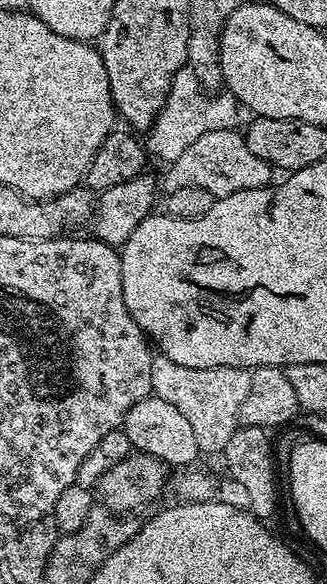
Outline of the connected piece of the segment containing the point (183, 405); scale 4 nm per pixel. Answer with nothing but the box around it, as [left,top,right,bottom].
[152,354,251,454]

